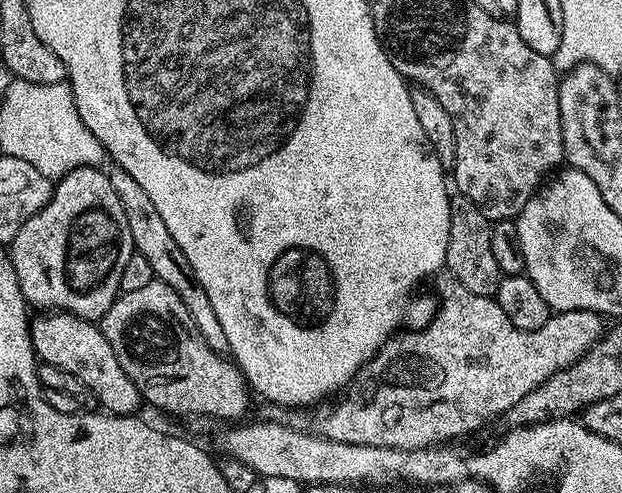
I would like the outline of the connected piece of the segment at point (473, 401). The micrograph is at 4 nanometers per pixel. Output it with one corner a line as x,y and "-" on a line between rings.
447,272
441,273
438,281
440,281
440,302
438,298
434,306
434,313
431,320
424,326
416,329
401,329
399,332
393,334
391,338
382,342
376,355
360,367
360,370
353,376
343,393
335,399
337,402
333,404
332,410
328,407
328,404
324,404
315,412
312,412
317,412
317,414
312,414
307,418
307,416
304,415
307,413
290,413
289,407
287,406
273,406
268,404
263,407
265,409
263,417
269,422
287,423
287,425
294,427
295,430
302,430
307,427
311,433
321,434
323,438
329,438
330,440
338,440
342,444
385,446
386,448
398,448
399,450
421,450
427,446
448,444
453,440
460,440
456,438
462,437
463,434
474,433
479,426
486,425
491,418
496,418
499,414
500,417
507,415
508,410
512,408
514,404
518,404
518,400
522,400
522,396
526,396
530,392
537,390
546,380
550,380
550,376
554,376
558,372
570,368
570,364
574,364
582,356
586,356
586,352
593,350
606,333
606,325
604,326
605,319
601,317
601,315
590,312
589,310
562,310
553,313
546,320
546,324
542,324
542,328
538,328
537,330
519,330
518,328
514,328
514,324
510,324
506,312
502,312
502,308
496,303
495,297
487,298
486,296
478,296
474,292
462,288
462,284
456,281
456,279

